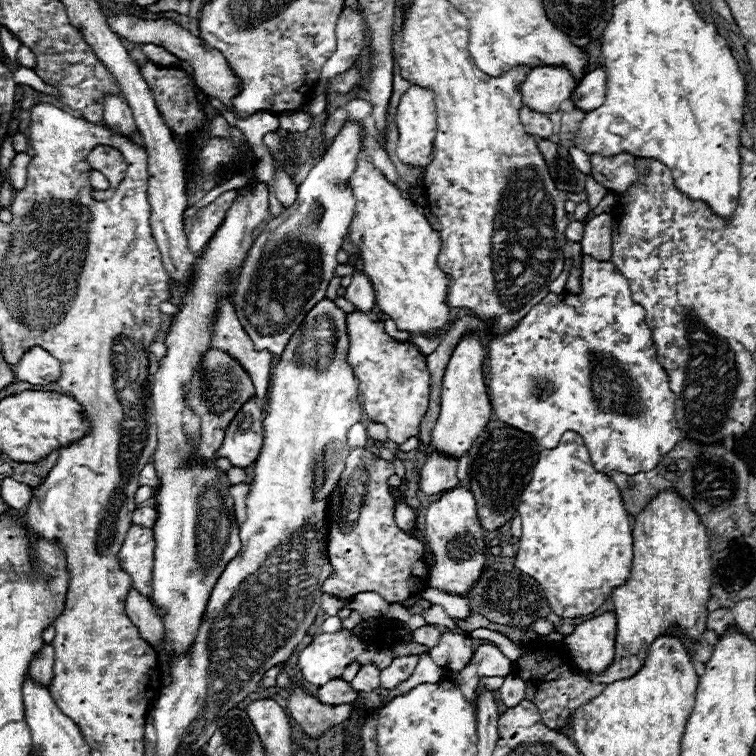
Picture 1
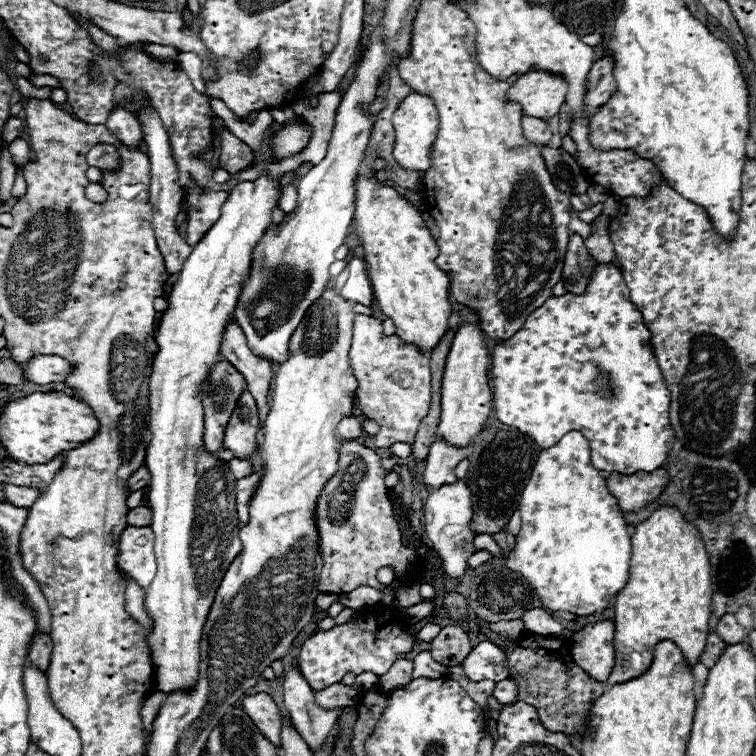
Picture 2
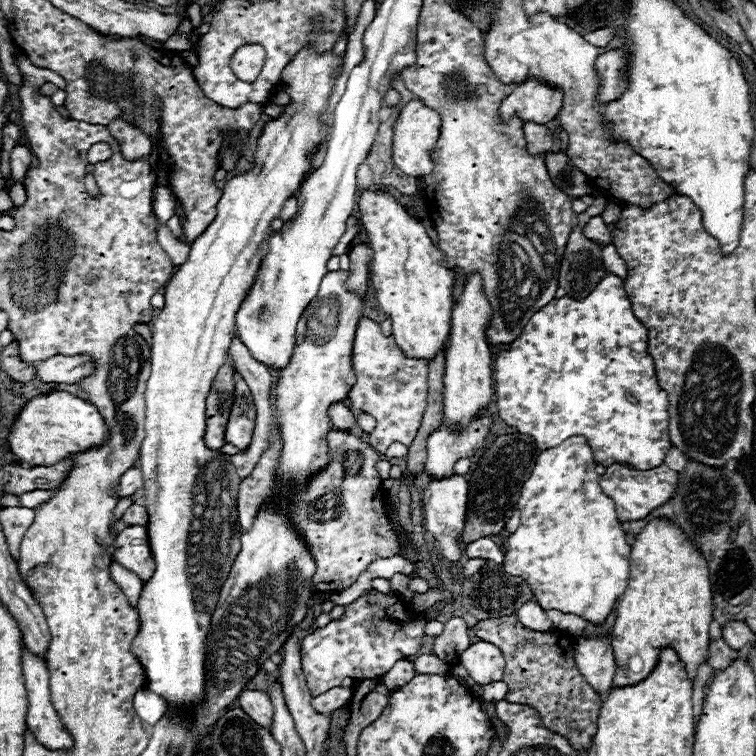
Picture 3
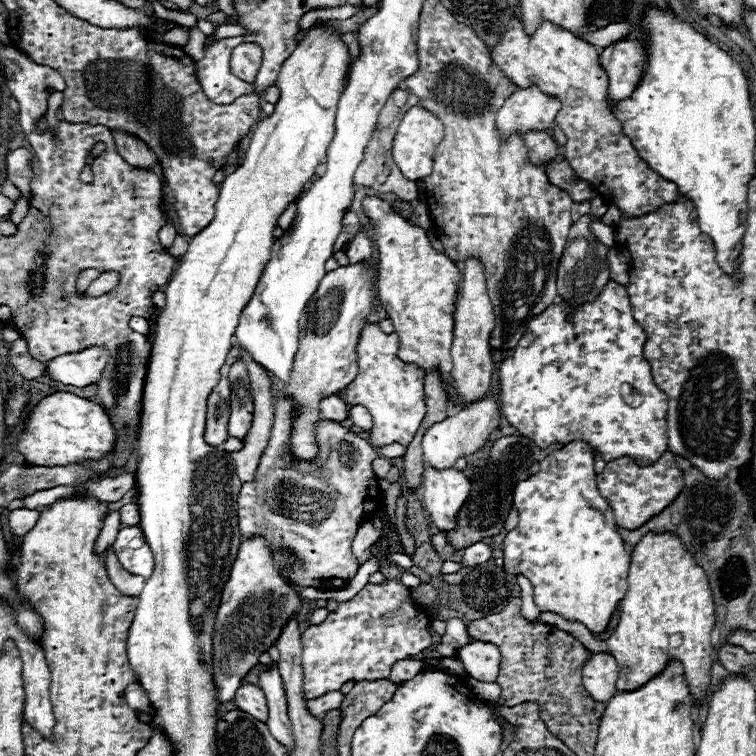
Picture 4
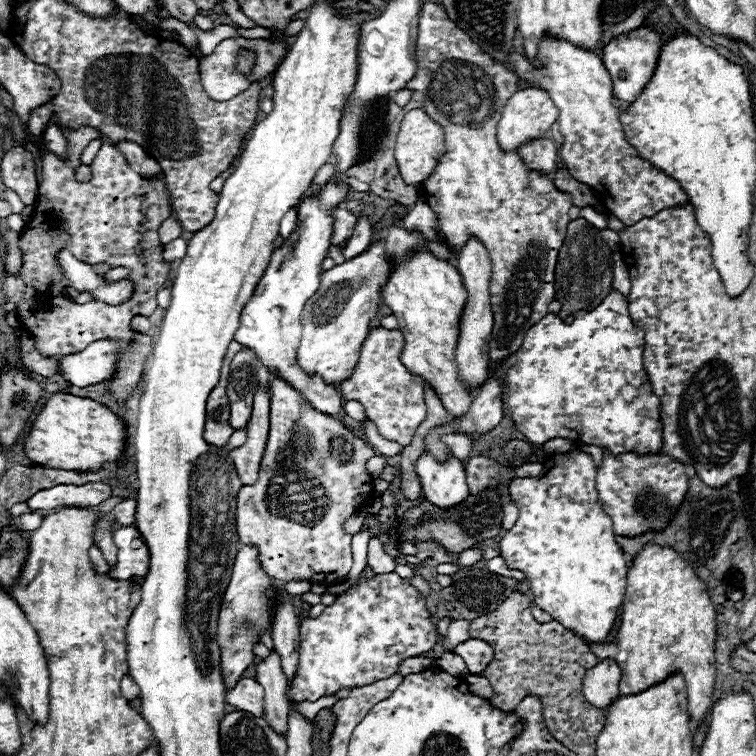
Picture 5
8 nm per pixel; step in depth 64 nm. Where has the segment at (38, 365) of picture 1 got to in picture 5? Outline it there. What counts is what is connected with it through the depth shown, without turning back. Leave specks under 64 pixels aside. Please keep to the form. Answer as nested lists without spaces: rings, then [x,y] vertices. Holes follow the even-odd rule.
[[[98,340],[88,344],[78,354],[68,354],[58,358],[58,374],[74,386],[98,384],[112,376],[114,364],[118,360],[116,350],[120,348],[114,340]]]

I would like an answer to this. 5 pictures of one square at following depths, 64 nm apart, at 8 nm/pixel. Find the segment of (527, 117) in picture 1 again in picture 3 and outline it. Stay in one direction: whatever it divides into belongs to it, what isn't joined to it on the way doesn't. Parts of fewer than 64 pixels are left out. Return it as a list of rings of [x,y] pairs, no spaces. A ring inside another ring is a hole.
[[[526,122],[524,124],[524,136],[528,142],[530,154],[546,154],[552,150],[552,134],[544,124]]]

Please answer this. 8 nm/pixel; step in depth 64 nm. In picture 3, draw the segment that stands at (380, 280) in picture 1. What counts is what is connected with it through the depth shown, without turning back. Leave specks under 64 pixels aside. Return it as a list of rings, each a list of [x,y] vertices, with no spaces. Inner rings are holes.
[[[362,190],[358,222],[372,248],[370,282],[378,306],[390,316],[394,338],[408,358],[432,360],[450,336],[454,272],[442,266],[442,252],[434,246],[424,226],[384,190]]]

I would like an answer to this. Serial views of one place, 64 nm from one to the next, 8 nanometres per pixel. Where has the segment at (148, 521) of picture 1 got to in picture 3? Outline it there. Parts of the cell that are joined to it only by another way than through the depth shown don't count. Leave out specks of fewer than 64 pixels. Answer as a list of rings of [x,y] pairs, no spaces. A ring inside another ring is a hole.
[[[134,504],[134,506],[130,506],[130,508],[124,512],[122,520],[124,520],[126,524],[130,524],[130,526],[134,526],[134,524],[138,524],[138,526],[146,526],[146,524],[148,524],[148,512],[146,512],[144,506]]]

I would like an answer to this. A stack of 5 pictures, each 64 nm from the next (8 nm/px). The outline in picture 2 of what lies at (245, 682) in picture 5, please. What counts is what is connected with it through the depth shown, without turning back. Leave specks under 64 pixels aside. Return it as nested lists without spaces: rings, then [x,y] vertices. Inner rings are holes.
[[[256,694],[256,696],[246,696],[242,700],[244,712],[252,718],[252,722],[258,726],[258,730],[280,750],[282,740],[282,716],[276,706],[276,702],[268,694]]]

